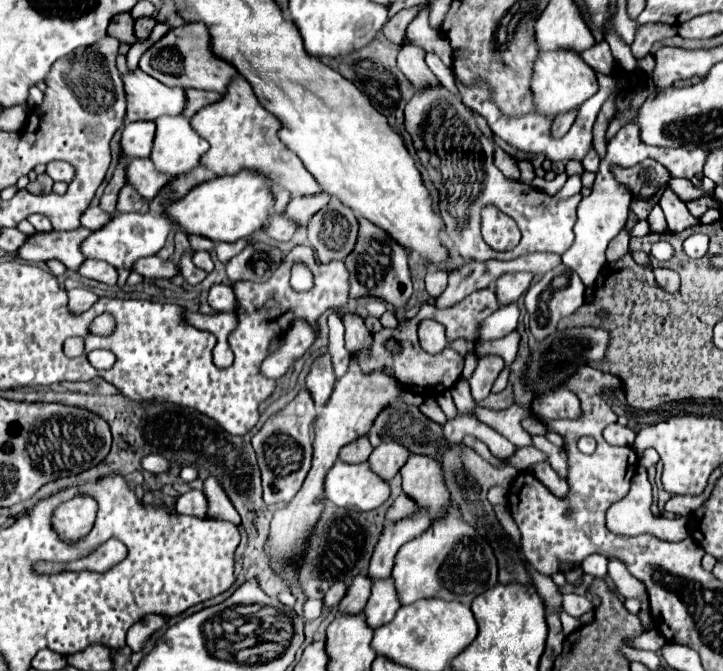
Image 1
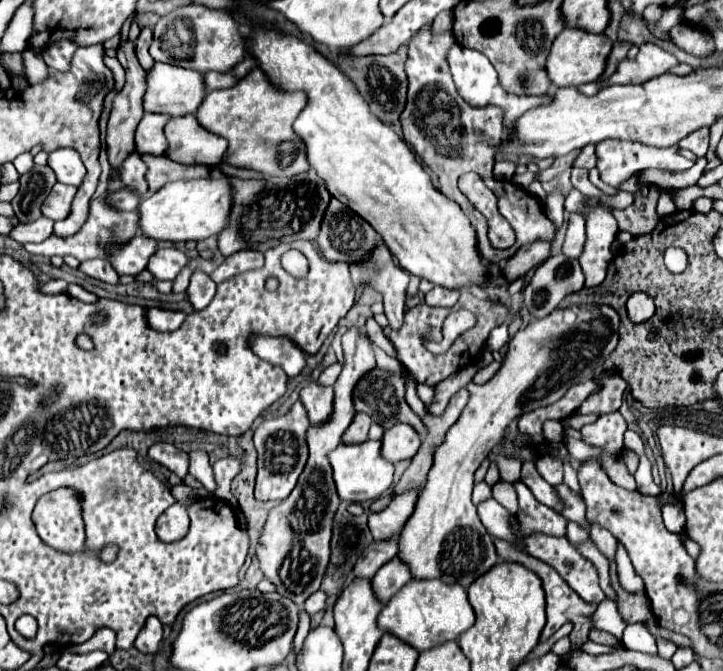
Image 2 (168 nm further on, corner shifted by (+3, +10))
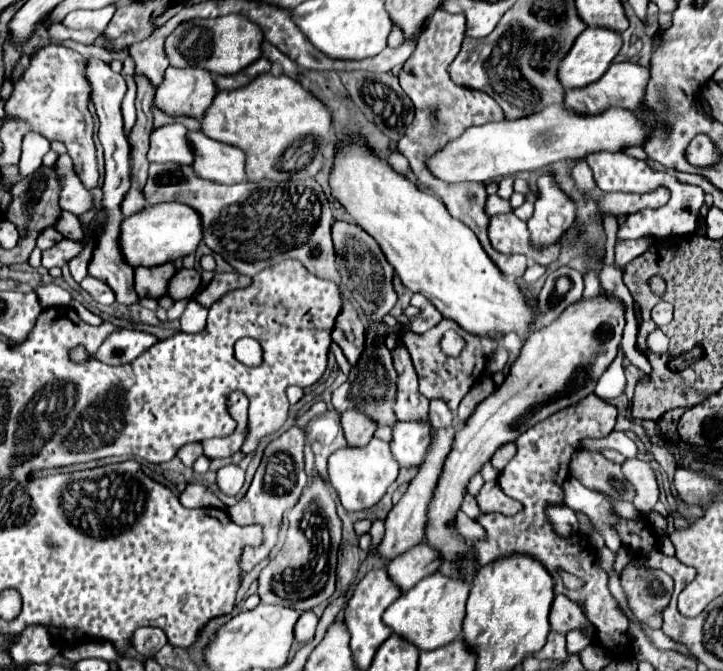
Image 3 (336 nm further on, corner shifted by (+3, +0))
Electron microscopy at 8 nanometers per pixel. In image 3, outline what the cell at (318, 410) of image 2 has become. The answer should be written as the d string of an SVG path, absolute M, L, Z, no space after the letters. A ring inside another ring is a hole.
M325 412L315 416L309 426L307 426L307 442L313 448L315 454L315 468L319 472L319 476L329 482L327 478L327 458L329 454L333 454L335 450L343 448L345 436L339 424L339 414L337 412Z

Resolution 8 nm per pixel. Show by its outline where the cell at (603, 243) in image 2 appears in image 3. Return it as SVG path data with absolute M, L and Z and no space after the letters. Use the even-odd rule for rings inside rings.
M589 270L589 272L585 274L585 292L583 292L583 296L585 296L585 298L593 298L593 296L597 296L599 292L601 292L601 282L599 282L597 274L595 274L593 270Z

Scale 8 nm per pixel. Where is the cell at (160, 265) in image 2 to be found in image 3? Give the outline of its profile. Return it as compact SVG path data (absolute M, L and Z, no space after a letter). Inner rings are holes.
M181 268L169 282L169 296L173 300L183 300L183 298L189 300L197 294L199 286L201 286L201 272L195 268L191 270Z

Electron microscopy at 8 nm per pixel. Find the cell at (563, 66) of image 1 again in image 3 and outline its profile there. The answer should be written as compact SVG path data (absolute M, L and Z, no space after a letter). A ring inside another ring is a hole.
M587 28L559 66L565 88L583 88L599 80L623 46L621 34L607 28Z

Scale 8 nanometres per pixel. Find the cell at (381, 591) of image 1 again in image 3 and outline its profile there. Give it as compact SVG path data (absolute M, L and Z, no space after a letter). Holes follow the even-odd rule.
M423 540L409 552L393 558L393 562L387 564L387 572L391 580L405 592L425 576L437 572L439 566L441 566L441 554Z

